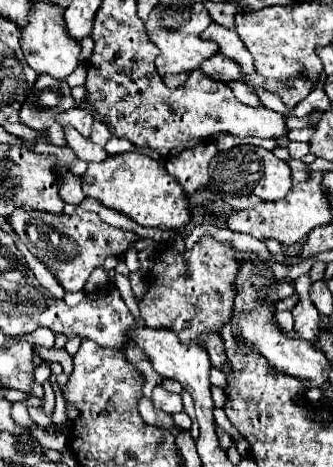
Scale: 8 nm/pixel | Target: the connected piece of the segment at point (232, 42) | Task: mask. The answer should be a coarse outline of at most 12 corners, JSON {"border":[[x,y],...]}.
{"border":[[211,24],[203,36],[223,56],[253,72],[251,54],[235,30]]}

